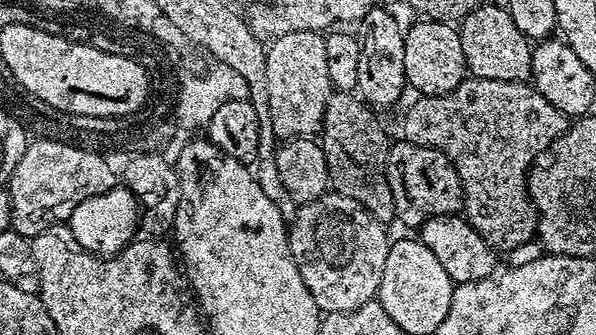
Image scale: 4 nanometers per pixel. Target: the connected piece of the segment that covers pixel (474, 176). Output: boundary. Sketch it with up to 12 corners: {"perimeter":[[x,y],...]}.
{"perimeter":[[465,77],[404,114],[497,252],[533,241],[527,177],[570,125],[528,82]]}

